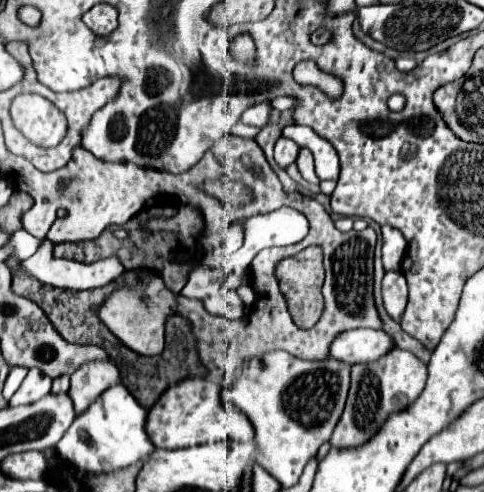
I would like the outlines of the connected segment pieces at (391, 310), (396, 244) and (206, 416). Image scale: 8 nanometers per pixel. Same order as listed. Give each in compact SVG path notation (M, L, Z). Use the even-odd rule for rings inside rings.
M386 271L382 279L382 301L386 307L386 313L400 323L400 317L404 313L406 301L408 301L408 287L406 279L400 271Z
M390 233L390 243L382 243L382 265L384 269L400 269L400 261L404 257L406 241L402 233Z
M188 377L168 387L150 407L146 417L146 433L156 449L180 449L212 443L212 441L252 441L252 423L222 401L222 387L204 377Z

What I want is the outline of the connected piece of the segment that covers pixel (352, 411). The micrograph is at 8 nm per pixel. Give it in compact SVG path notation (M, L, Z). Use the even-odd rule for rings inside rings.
M398 347L388 351L374 363L352 365L346 409L332 433L330 443L334 447L358 447L366 443L372 435L376 435L376 431L388 419L390 413L406 409L418 397L418 393L422 393L426 377L426 365L410 351L402 351Z

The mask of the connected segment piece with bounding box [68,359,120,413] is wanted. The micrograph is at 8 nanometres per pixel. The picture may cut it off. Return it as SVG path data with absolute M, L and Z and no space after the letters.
M108 359L88 361L80 365L70 377L70 397L74 401L76 413L88 409L88 405L104 393L104 389L120 383L120 371Z

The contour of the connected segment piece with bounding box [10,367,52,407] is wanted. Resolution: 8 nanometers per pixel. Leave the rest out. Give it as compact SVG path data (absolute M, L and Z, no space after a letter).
M32 367L26 375L26 379L22 381L22 385L18 387L18 391L12 395L10 405L30 405L34 401L38 401L40 397L44 397L52 387L52 379L48 375L44 375L40 369Z

